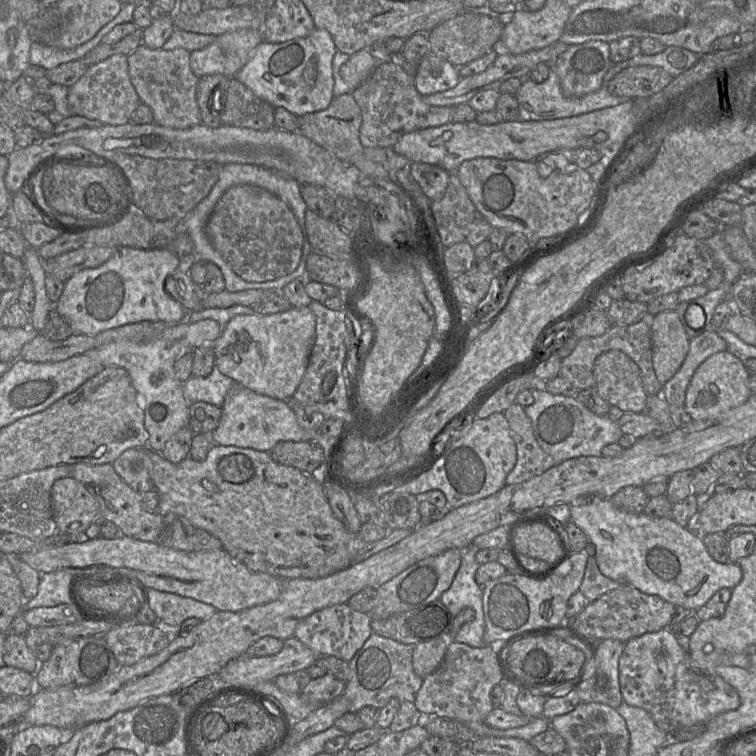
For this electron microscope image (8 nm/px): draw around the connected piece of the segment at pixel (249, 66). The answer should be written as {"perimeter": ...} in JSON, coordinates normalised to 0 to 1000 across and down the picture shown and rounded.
{"perimeter":[[[417,37],[410,46],[372,57],[347,54],[335,67],[328,82],[317,91],[311,103],[332,118],[344,131],[361,142],[374,142],[398,155],[409,149],[433,144],[442,128],[442,102],[439,83],[446,67],[438,45]]]}

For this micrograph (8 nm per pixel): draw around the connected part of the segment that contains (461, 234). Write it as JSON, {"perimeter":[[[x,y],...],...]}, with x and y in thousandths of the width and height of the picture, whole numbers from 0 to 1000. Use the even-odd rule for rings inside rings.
{"perimeter":[[[597,229],[587,261],[570,267],[570,279],[589,328],[610,320],[628,328],[646,317],[653,302],[628,274],[603,229]]]}

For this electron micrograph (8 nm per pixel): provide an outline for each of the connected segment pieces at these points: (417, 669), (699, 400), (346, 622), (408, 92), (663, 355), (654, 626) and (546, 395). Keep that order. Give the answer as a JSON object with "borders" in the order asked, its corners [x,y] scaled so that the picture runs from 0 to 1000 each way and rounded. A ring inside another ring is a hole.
{"borders":[[[[575,843],[550,852],[545,866],[548,889],[558,898],[574,889],[585,877],[593,852],[594,845],[590,843]]],[[[963,464],[937,472],[918,492],[907,517],[905,542],[917,556],[950,553],[985,533],[995,522],[989,511],[992,493],[983,478]]],[[[454,798],[421,807],[398,820],[390,831],[389,843],[413,858],[422,869],[437,866],[463,876],[492,836],[491,815]]],[[[517,79],[501,85],[478,112],[466,119],[479,149],[475,183],[480,194],[519,194],[537,176],[598,160],[599,142],[563,136],[549,115],[548,98],[549,90],[542,91],[532,81]]],[[[894,410],[860,419],[864,487],[874,508],[898,489],[911,464],[913,448]]],[[[821,774],[778,798],[753,825],[766,837],[787,848],[816,845],[824,851],[854,837],[881,831],[894,802],[869,787],[853,786],[833,774]]],[[[702,515],[706,533],[693,538],[701,553],[706,577],[720,598],[730,603],[735,614],[769,603],[796,603],[796,594],[807,586],[816,586],[824,575],[817,560],[803,550],[791,550],[761,526],[726,520],[724,516]]]]}

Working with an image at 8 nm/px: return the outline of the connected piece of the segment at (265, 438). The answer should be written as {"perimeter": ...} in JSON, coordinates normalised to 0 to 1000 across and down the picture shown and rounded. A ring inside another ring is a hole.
{"perimeter":[[[311,508],[306,515],[292,541],[290,562],[278,574],[283,587],[356,598],[369,583],[429,586],[423,567],[403,567],[396,562],[388,541],[380,530],[341,521],[316,508]]]}

